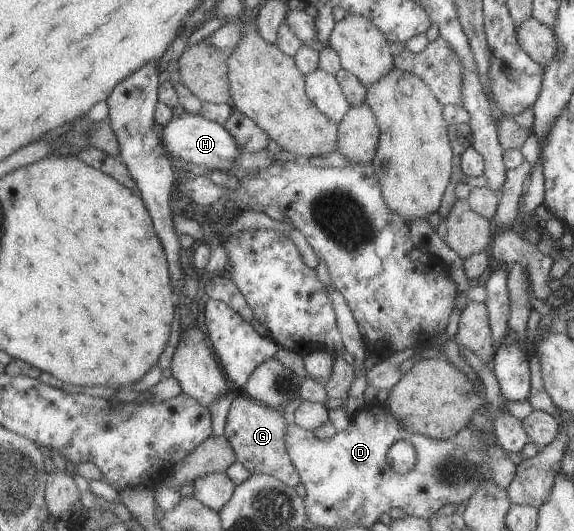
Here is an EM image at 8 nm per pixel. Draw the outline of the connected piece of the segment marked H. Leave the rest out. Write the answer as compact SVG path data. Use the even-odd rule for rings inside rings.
M186 111L175 118L171 118L162 127L159 138L165 152L170 157L175 157L188 164L199 165L202 168L214 168L215 166L224 172L232 167L236 168L236 166L232 166L232 161L241 152L230 133L227 133L221 124L206 120L200 114L187 113Z

